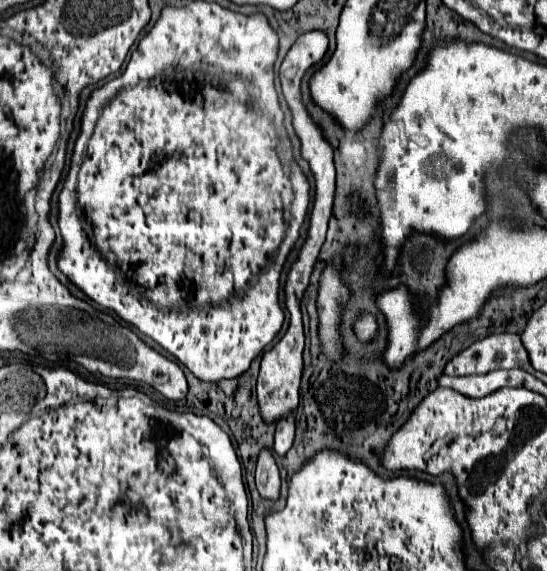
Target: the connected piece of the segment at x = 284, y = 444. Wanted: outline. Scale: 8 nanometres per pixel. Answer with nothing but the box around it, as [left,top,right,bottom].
[273,416,295,456]

